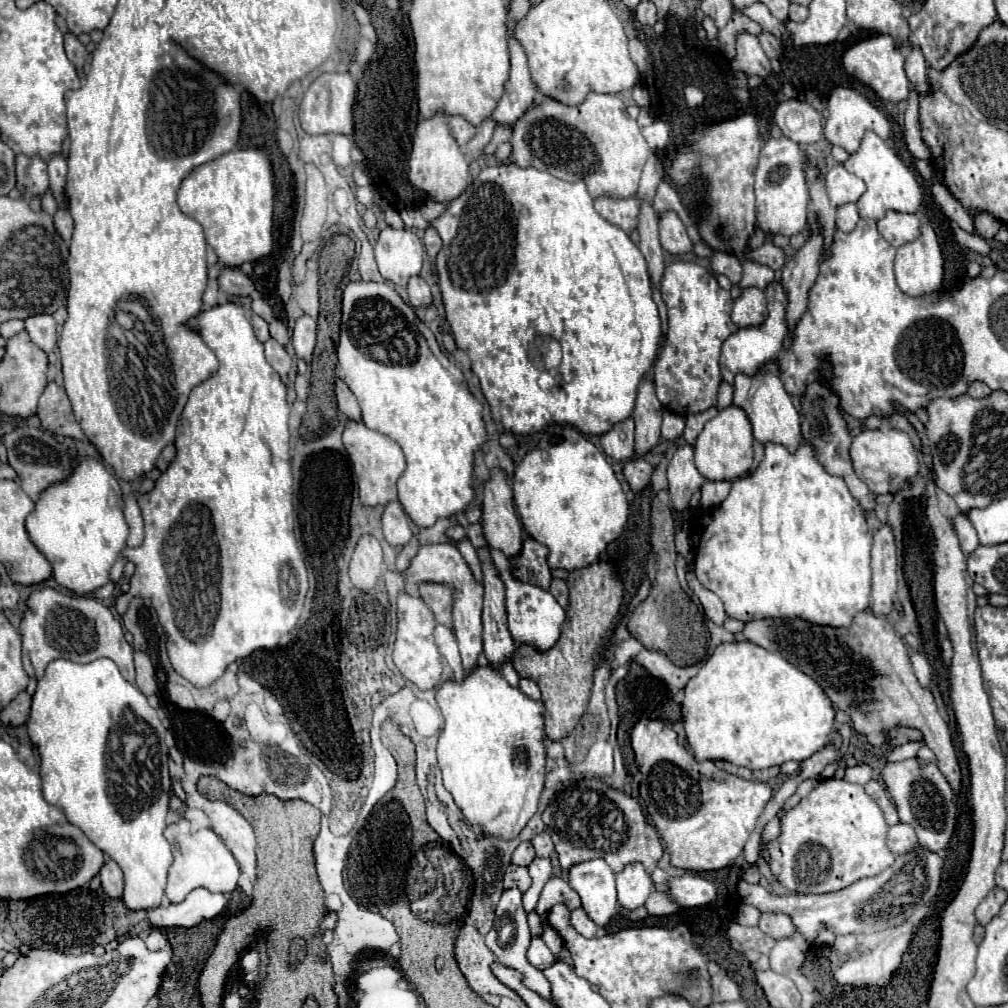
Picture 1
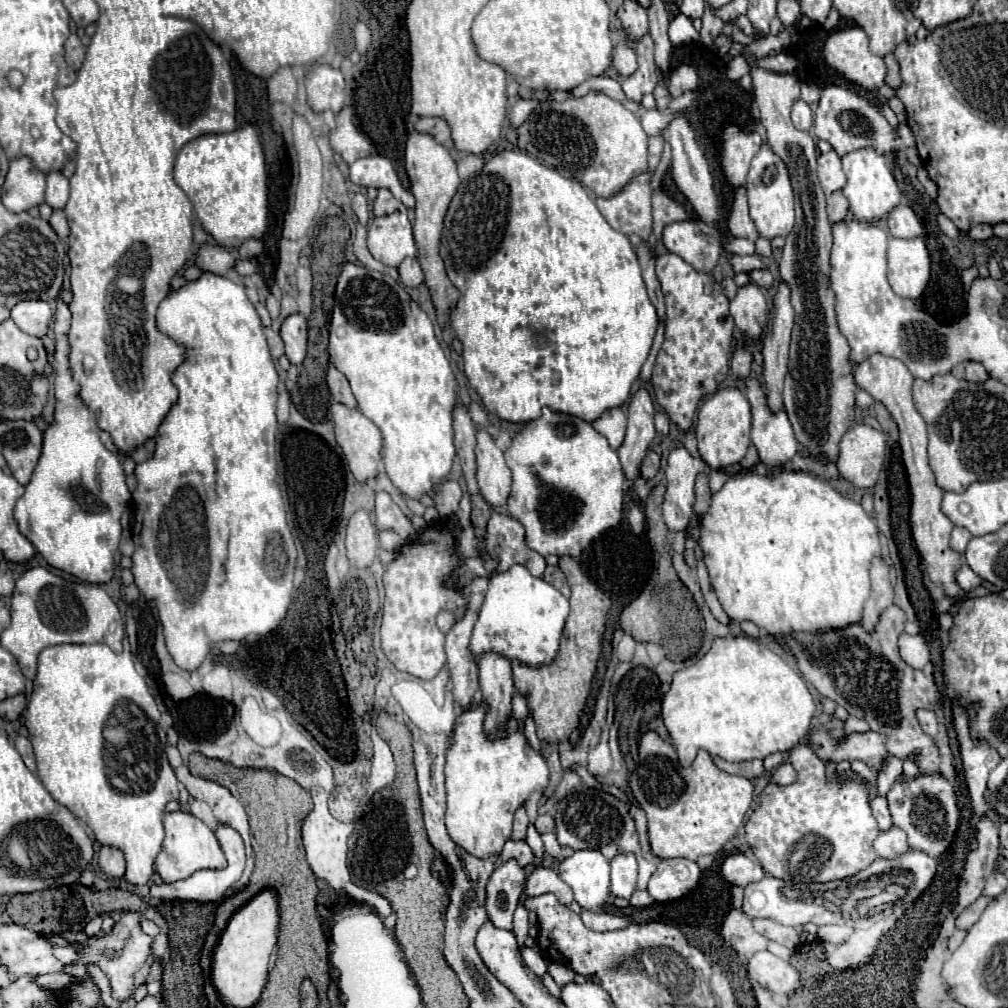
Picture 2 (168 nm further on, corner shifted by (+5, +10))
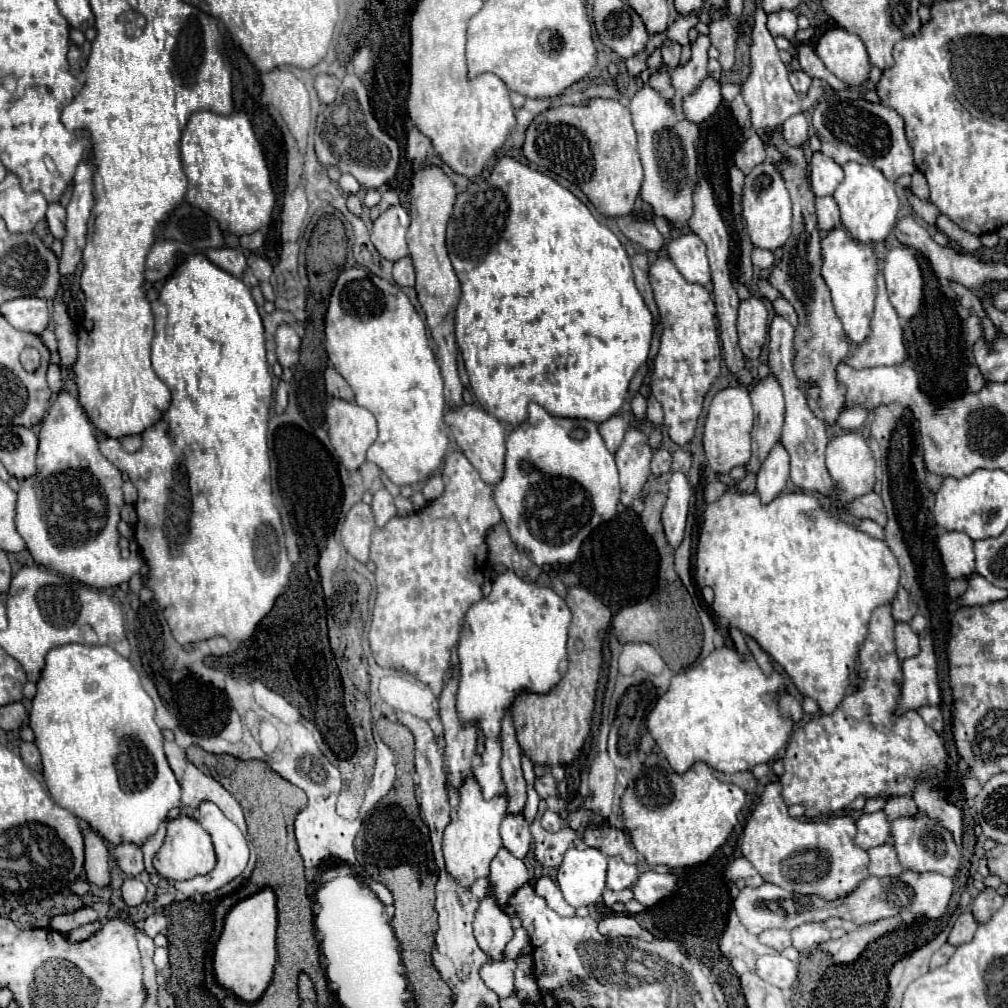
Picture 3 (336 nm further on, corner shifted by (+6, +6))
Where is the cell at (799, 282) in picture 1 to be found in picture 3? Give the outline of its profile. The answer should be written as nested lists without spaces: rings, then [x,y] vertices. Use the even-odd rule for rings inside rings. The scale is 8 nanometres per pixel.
[[[773,374],[767,380],[759,380],[751,390],[751,402],[755,410],[755,426],[753,426],[753,456],[747,462],[747,472],[759,472],[763,460],[771,452],[775,444],[781,440],[781,426],[785,416],[785,400],[781,394],[781,386]]]

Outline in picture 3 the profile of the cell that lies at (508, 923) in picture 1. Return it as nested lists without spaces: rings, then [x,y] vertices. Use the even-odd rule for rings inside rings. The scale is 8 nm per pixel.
[[[501,848],[497,856],[491,862],[491,874],[489,874],[493,894],[497,894],[497,902],[505,906],[505,898],[517,890],[517,886],[523,886],[529,876],[523,860],[515,858],[507,848]]]

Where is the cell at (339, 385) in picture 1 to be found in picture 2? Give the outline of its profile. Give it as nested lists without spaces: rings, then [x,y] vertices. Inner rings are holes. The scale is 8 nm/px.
[[[332,364],[328,368],[328,388],[330,388],[330,394],[336,402],[346,404],[348,408],[356,408],[356,400],[354,400],[354,394],[350,390],[346,376],[342,372],[338,372],[336,366],[332,366]]]

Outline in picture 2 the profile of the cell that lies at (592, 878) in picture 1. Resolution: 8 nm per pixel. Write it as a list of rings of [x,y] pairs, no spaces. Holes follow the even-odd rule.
[[[576,850],[560,864],[560,878],[574,890],[574,900],[584,910],[598,910],[610,894],[610,862],[598,850]]]

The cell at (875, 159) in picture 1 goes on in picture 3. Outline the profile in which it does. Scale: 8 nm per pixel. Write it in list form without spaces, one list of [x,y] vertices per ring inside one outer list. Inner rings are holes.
[[[849,162],[843,166],[843,170],[845,170],[845,180],[837,186],[833,198],[839,204],[841,222],[845,230],[857,242],[863,242],[863,244],[875,244],[875,242],[885,240],[897,220],[897,210],[899,210],[899,198],[895,194],[895,184],[889,182],[881,174],[881,170],[873,166]]]

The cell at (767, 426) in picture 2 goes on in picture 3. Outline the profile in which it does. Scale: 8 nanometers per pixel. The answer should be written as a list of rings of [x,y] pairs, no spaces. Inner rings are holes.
[[[777,444],[767,460],[763,462],[761,470],[757,472],[757,496],[763,504],[773,502],[783,490],[789,480],[789,454],[787,450]]]

